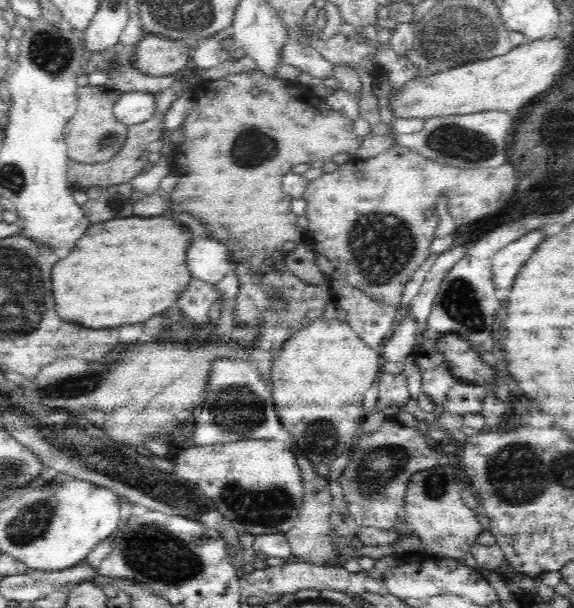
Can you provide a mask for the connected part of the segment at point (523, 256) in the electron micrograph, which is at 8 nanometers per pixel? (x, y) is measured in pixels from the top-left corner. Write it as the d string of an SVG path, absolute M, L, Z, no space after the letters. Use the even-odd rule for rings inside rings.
M531 231L525 237L515 239L513 243L509 243L507 247L501 249L495 257L492 258L492 274L493 284L496 287L496 297L507 297L505 289L513 285L519 269L523 267L523 263L531 257L531 253L535 253L535 249L547 239L545 233L541 231Z

